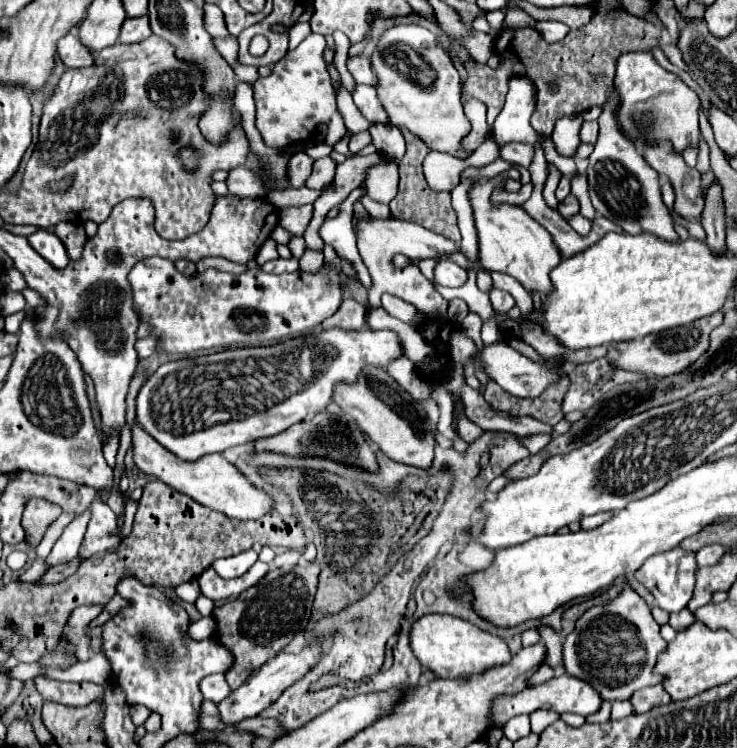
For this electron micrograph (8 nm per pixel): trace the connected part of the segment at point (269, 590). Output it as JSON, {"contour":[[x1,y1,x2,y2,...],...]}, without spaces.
{"contour":[[293,568,285,574,281,570,271,570,257,586,245,590,237,600,213,610,213,618,217,620,217,640,235,656,235,662,227,672,227,682,233,690,239,688,253,670,277,656,293,640,297,630,305,628,317,592,317,578,319,568,317,574,307,568]]}

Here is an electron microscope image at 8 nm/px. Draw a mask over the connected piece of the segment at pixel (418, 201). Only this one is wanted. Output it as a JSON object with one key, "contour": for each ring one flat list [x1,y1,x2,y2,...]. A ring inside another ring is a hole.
{"contour":[[403,130,403,136,407,140,407,152,403,156,403,160,399,162,399,192,397,196,389,202,389,208,391,208,391,216,393,218,401,218,401,220,407,220,407,222,415,222,435,234,441,234,453,242,459,242,461,234,459,234,459,228,457,228,457,216,455,216,455,210,451,206,451,194,449,192,433,192,423,176,423,160,425,156,431,152,431,148,421,140,421,138,415,138,409,130]]}

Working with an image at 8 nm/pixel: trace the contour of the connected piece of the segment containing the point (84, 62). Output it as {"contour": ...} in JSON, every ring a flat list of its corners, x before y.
{"contour":[[67,34,57,42,57,54,67,68,85,68,93,62,91,52,83,48,75,34]]}

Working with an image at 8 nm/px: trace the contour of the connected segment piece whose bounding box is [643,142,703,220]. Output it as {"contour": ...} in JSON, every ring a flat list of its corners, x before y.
{"contour":[[651,142,643,146,645,162,659,174,667,176,675,188,675,212,685,218,699,218,703,212,701,176,695,168,689,168,671,142]]}

